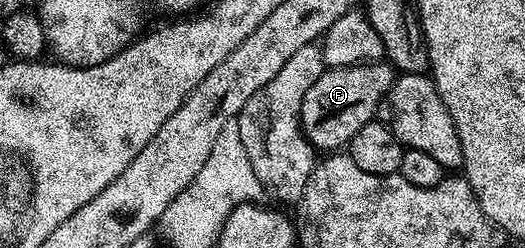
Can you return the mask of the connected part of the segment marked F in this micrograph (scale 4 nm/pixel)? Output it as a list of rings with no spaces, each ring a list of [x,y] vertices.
[[[385,60],[339,69],[327,67],[320,79],[308,87],[302,100],[302,134],[318,151],[338,151],[349,146],[352,135],[356,135],[364,123],[379,116],[382,100],[394,86],[395,80],[396,70]]]

